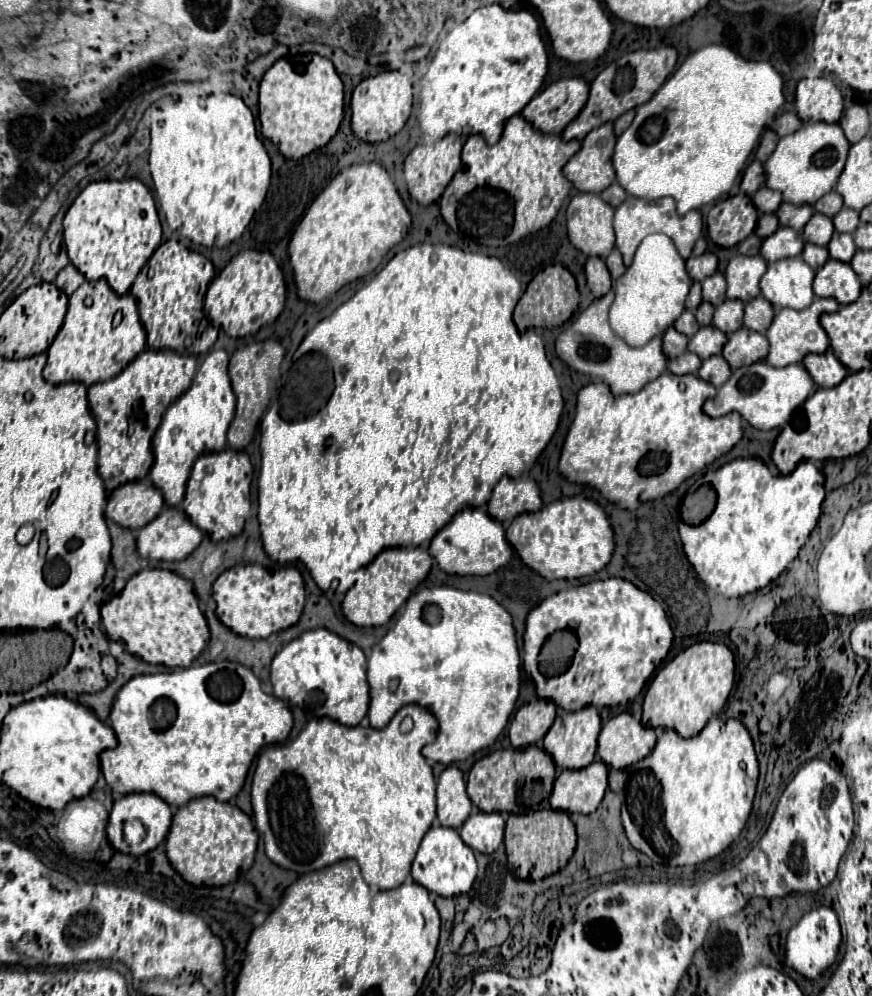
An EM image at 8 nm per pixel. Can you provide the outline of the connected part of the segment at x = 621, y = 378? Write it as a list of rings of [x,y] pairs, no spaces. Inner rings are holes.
[[[608,292],[606,296],[592,302],[576,318],[576,322],[556,338],[556,354],[576,372],[588,374],[608,384],[614,396],[636,394],[650,380],[656,380],[666,370],[668,358],[664,356],[664,350],[662,350],[662,336],[652,338],[642,348],[632,348],[612,332],[608,324],[608,310],[610,310],[612,300],[614,300],[614,292]]]

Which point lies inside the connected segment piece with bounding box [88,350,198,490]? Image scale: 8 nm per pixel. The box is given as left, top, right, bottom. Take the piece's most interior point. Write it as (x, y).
(128, 408)

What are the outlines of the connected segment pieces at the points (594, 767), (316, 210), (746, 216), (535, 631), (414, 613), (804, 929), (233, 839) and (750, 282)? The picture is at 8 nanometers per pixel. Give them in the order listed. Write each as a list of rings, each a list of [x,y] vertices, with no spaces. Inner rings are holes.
[[[602,760],[580,770],[562,770],[556,778],[550,804],[554,810],[592,814],[608,788],[608,768]]]
[[[352,164],[344,168],[312,202],[298,224],[290,246],[298,296],[322,302],[348,282],[372,272],[382,256],[396,246],[408,232],[412,218],[388,172],[376,164]]]
[[[746,194],[728,196],[716,202],[708,212],[708,234],[724,248],[740,244],[756,228],[758,212]]]
[[[608,578],[608,580],[598,580],[590,582],[584,586],[576,586],[564,592],[558,592],[550,598],[546,598],[540,606],[536,606],[528,618],[526,618],[526,632],[523,635],[522,647],[522,667],[526,674],[532,676],[536,682],[536,692],[540,698],[552,700],[564,710],[580,710],[584,706],[616,706],[616,704],[626,704],[632,700],[646,684],[649,679],[662,666],[668,650],[672,648],[672,628],[666,618],[666,612],[662,606],[644,590],[636,588],[632,582],[622,580],[622,578]],[[538,608],[548,608],[548,618],[536,618]],[[570,628],[574,634],[578,634],[578,650],[576,656],[572,658],[572,664],[568,670],[560,676],[542,676],[536,674],[538,670],[538,654],[542,650],[542,644],[548,636],[557,630]]]
[[[447,585],[422,587],[403,605],[394,628],[372,648],[367,659],[367,681],[370,686],[370,726],[384,728],[392,716],[406,704],[428,708],[440,724],[440,736],[428,744],[422,754],[428,760],[450,764],[466,760],[478,750],[494,744],[506,728],[520,692],[520,652],[512,616],[492,596],[460,590]]]
[[[820,906],[804,914],[802,920],[790,930],[786,940],[786,964],[806,978],[818,978],[826,968],[835,963],[841,942],[842,934],[836,912],[828,906]]]
[[[202,796],[184,804],[172,820],[166,854],[182,878],[194,886],[224,886],[236,882],[252,862],[258,848],[258,834],[248,814],[228,802]]]
[[[760,254],[756,256],[736,256],[728,262],[726,268],[726,280],[728,280],[728,292],[726,296],[732,300],[742,300],[744,304],[760,294],[760,278],[766,272],[768,262],[760,260]]]

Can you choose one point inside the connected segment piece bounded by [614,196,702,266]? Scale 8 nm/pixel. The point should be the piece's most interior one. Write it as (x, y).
(635, 218)

